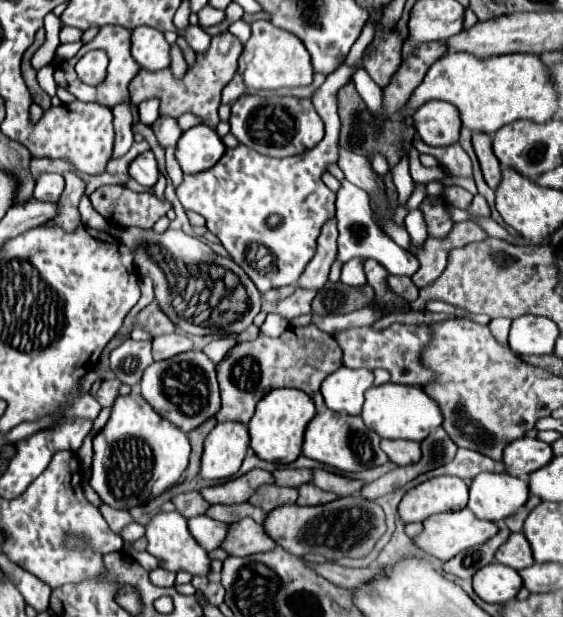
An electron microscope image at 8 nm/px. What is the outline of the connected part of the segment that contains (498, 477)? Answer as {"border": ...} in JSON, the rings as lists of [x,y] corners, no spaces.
{"border":[[[483,472],[473,478],[467,508],[481,520],[499,522],[513,516],[527,498],[529,486],[523,480],[509,476],[507,472]]]}

